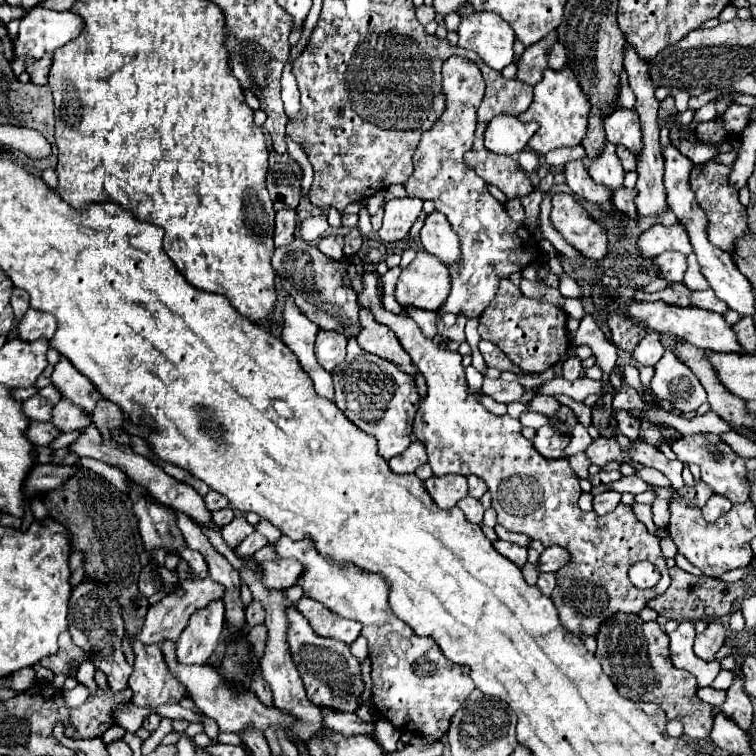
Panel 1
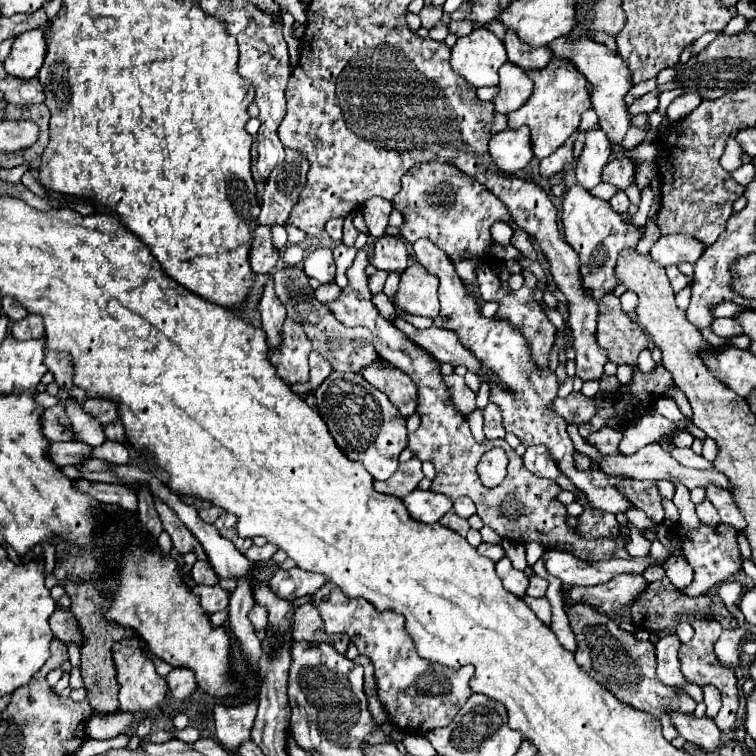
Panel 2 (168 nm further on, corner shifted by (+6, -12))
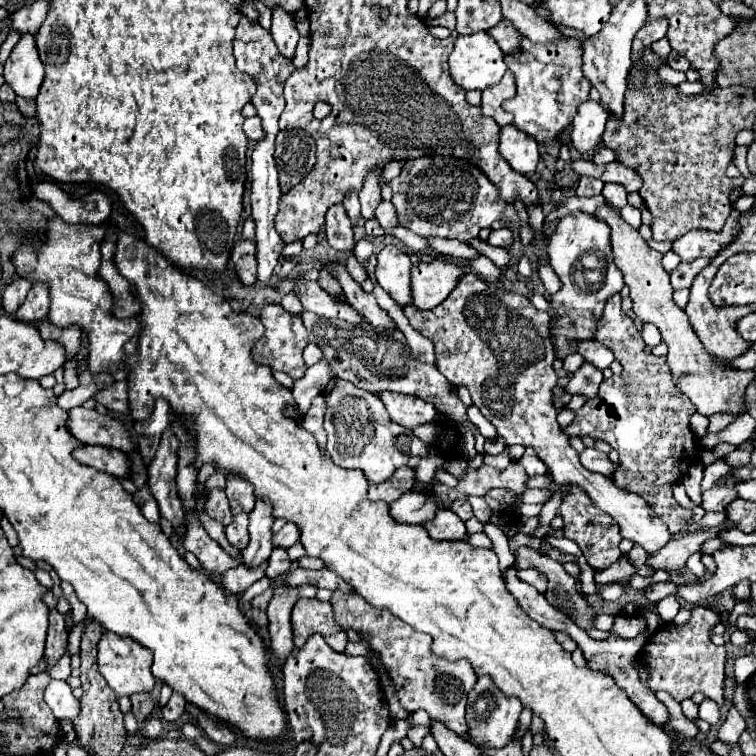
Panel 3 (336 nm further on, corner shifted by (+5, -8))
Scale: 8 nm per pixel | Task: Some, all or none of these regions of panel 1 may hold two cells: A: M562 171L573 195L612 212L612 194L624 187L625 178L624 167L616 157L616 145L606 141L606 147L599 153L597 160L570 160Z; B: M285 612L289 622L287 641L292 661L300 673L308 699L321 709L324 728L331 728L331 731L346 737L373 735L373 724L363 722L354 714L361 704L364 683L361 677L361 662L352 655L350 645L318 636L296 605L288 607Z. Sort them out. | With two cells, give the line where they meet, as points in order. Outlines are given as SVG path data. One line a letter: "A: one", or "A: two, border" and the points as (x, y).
A: two, border (587, 162), (586, 169), (589, 175), (598, 184), (605, 185), (612, 193)
B: two, border (320, 708), (328, 706), (336, 710), (345, 710), (353, 713)

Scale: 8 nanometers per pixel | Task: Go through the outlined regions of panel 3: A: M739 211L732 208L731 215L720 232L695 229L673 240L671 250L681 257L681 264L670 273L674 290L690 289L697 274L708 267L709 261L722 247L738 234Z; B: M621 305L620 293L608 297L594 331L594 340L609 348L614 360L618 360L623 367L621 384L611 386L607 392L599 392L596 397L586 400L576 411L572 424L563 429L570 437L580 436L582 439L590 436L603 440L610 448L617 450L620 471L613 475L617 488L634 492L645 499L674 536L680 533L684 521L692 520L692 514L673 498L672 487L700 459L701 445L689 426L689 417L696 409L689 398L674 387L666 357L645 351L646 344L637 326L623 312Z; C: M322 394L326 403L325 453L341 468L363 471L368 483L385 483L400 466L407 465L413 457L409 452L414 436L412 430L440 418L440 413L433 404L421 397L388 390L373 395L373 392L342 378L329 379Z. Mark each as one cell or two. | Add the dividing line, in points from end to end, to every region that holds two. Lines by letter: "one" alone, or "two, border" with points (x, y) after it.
A: two, border (709, 259), (696, 258), (681, 261)
B: one
C: two, border (378, 394), (388, 415), (411, 431)

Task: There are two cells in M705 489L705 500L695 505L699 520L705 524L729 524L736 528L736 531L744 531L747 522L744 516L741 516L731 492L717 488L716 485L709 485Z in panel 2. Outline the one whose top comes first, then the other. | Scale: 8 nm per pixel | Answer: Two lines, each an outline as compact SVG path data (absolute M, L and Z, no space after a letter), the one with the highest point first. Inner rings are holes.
M709 485L705 489L705 499L708 499L716 507L721 523L729 524L729 526L736 528L736 531L744 531L747 522L744 516L741 516L740 509L737 508L731 492L717 488L716 485Z
M705 499L700 504L695 505L696 514L702 523L709 523L714 525L720 525L720 515L718 514L716 507L712 505L712 502L709 502L708 499Z

